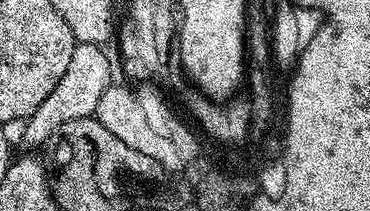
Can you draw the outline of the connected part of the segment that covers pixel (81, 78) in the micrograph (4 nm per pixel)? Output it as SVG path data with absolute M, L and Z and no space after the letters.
M77 42L73 58L70 59L62 79L46 97L45 102L38 107L38 111L26 119L26 130L21 141L21 146L28 148L25 150L36 151L38 147L43 148L49 138L56 134L58 127L62 127L62 123L73 122L74 119L91 117L95 114L103 92L109 88L113 80L112 67L104 52L106 51L99 45Z

